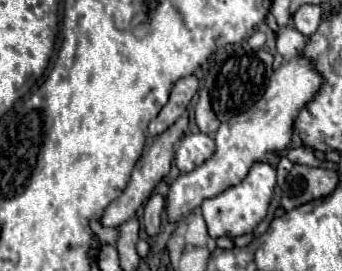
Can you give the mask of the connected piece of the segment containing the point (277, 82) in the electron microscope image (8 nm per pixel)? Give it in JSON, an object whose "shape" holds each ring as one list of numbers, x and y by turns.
{"shape":[[298,56,294,62,284,62,272,76,272,82,268,86,268,90,264,92,264,96,244,114,238,114,238,116,232,116,228,122,222,122,214,140,216,140,216,152,210,160,206,160,204,164,200,164,198,168,194,168,192,172,184,172,180,174,172,184,170,184,170,192,168,192,168,198,166,198,166,218,168,222,178,222,182,218,182,208,184,208,184,216,188,216,194,208,198,208,206,198,214,198,218,194,222,194,226,188,234,186,234,184,240,184,248,172,248,168,254,164,254,162,260,162,264,160,264,154,266,152,282,152,290,138,292,138,292,122,298,114,298,110,308,104,312,100,312,96,318,92,322,84,322,78,320,74,314,70,312,62]]}

